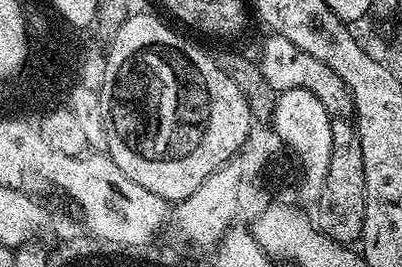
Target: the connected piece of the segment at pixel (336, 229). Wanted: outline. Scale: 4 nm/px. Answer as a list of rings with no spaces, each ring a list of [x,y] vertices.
[[[331,118],[329,122],[329,168],[323,190],[317,195],[319,202],[318,229],[340,244],[351,244],[362,239],[365,224],[365,168],[361,160],[361,140],[355,131],[354,121]]]

